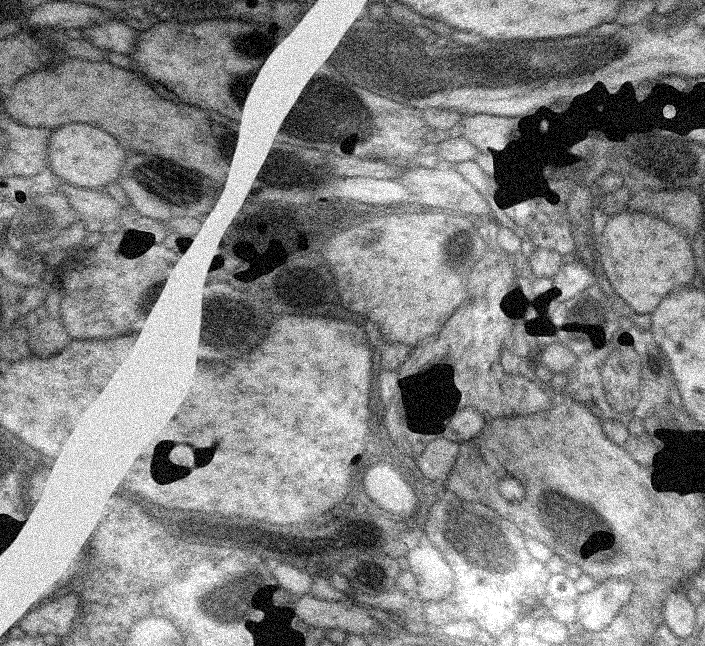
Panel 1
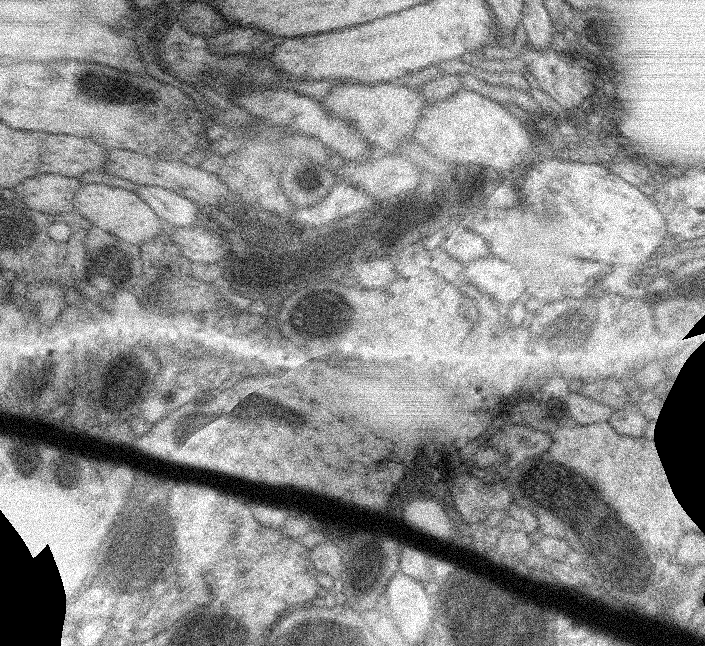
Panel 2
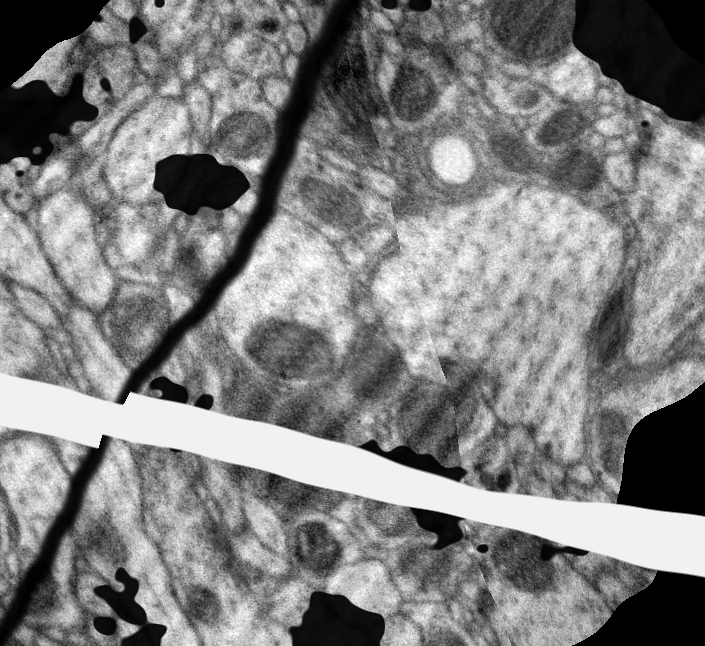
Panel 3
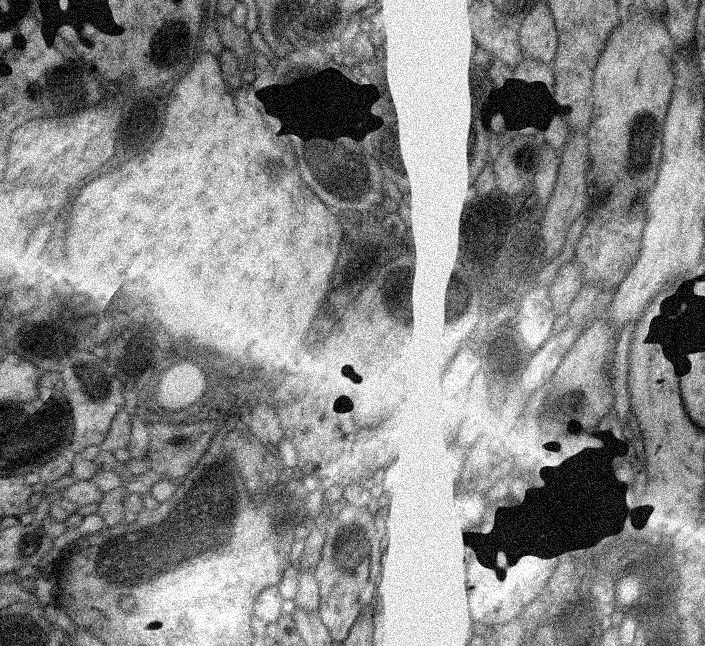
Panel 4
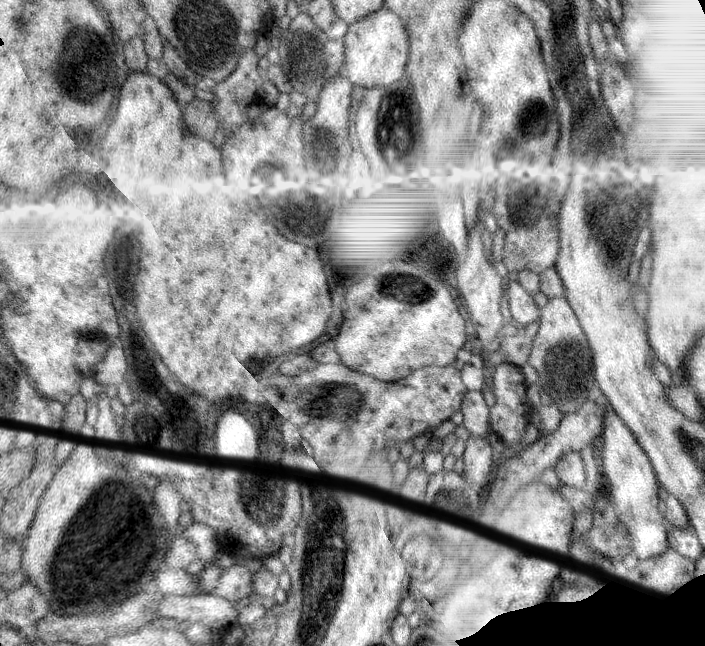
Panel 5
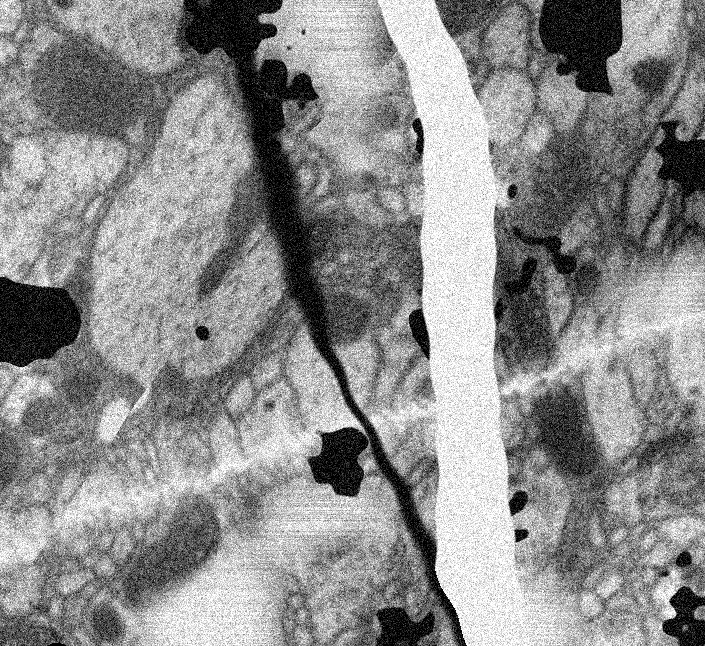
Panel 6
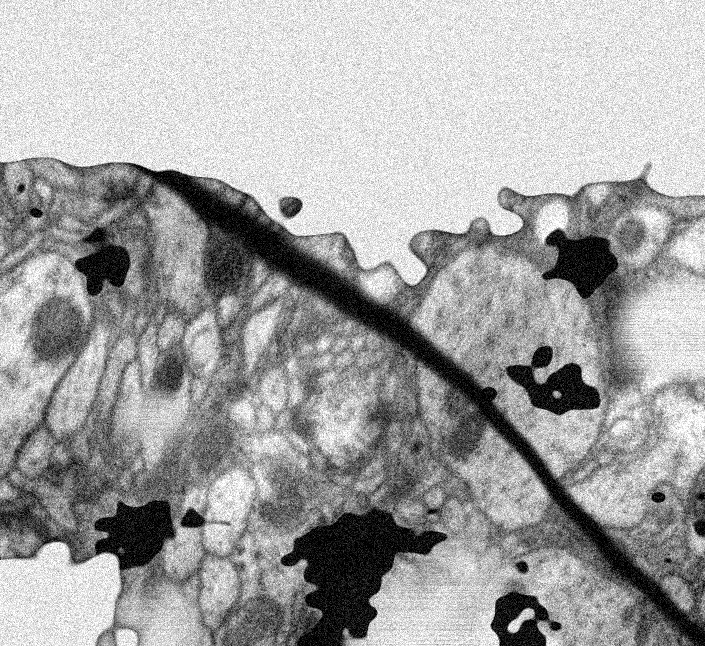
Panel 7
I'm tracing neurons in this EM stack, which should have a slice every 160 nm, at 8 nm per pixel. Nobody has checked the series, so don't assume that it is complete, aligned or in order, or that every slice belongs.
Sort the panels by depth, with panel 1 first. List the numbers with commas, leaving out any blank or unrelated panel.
1, 5, 3, 4, 2, 6, 7

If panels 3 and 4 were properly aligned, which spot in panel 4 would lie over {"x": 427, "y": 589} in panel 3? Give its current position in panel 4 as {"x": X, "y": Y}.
{"x": 494, "y": 54}

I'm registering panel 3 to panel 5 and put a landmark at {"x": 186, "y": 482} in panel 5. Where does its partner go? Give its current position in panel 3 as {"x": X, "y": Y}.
{"x": 492, "y": 86}

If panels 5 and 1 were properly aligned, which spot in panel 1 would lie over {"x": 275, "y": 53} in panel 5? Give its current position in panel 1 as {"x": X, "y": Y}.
{"x": 34, "y": 246}

